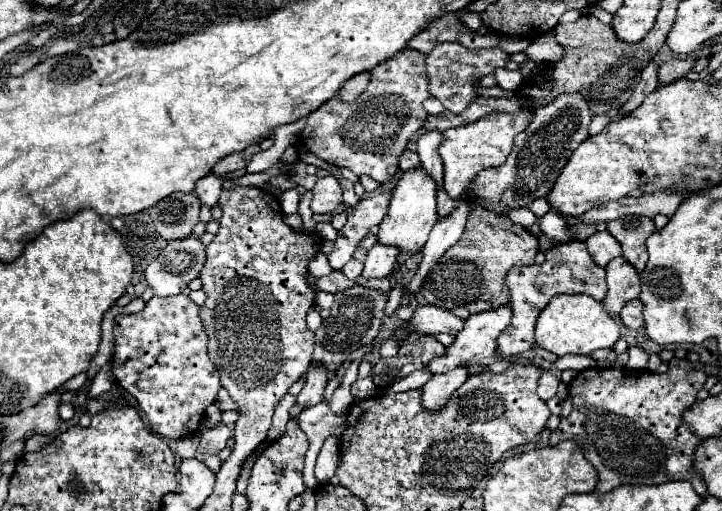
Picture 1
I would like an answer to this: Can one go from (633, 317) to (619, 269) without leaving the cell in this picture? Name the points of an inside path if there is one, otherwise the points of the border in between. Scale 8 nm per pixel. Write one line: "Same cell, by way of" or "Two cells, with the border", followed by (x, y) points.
Two cells, with the border (619, 314), (621, 312), (621, 309), (623, 309), (623, 307), (627, 303), (630, 303), (631, 301), (640, 298)

